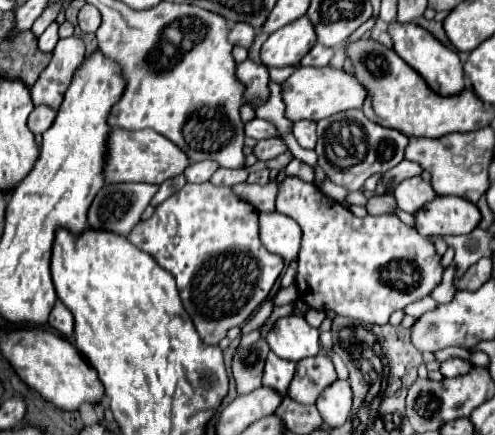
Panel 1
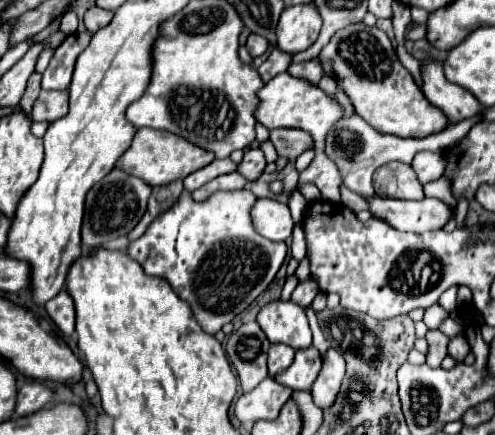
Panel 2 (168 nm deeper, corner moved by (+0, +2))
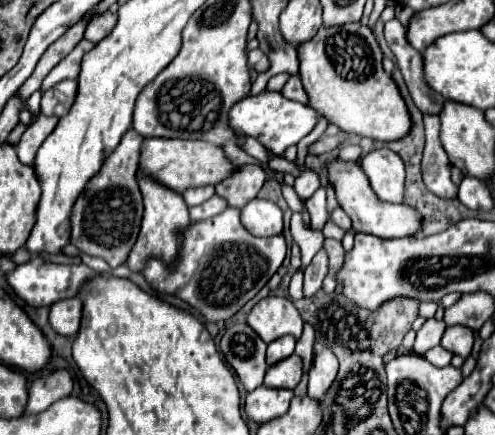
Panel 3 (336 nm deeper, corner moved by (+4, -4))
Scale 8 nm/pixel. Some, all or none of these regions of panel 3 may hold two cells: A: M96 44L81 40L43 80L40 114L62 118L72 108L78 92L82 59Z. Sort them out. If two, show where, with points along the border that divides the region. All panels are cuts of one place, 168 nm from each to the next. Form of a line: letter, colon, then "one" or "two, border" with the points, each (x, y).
A: two, border (77, 79), (62, 79), (42, 91)

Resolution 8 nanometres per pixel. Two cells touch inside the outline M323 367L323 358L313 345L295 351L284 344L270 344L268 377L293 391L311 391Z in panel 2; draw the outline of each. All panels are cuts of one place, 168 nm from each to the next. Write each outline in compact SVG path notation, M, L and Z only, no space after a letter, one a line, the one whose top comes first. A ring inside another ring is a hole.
M270 344L268 351L268 377L275 378L277 374L287 370L295 359L296 351L284 344Z
M311 345L309 348L296 351L291 366L281 374L277 374L274 380L293 391L311 391L322 367L322 355Z

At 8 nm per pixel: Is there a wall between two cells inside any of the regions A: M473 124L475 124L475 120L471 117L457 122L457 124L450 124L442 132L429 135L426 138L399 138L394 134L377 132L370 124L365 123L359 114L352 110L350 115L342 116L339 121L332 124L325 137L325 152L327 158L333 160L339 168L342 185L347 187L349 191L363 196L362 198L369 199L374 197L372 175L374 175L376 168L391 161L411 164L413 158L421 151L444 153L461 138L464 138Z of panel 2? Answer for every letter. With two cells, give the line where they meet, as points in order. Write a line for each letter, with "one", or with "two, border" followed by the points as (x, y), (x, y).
A: one

